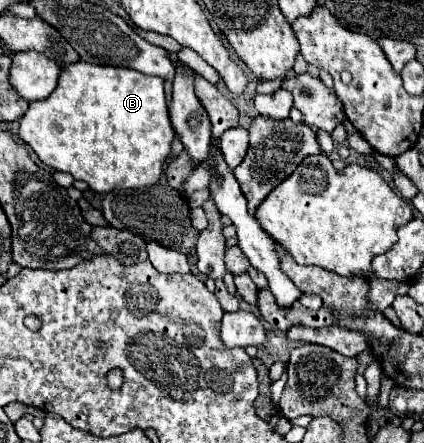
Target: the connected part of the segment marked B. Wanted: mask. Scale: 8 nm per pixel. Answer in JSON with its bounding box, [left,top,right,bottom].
[19,62,175,192]

